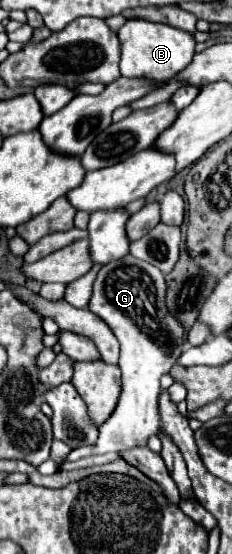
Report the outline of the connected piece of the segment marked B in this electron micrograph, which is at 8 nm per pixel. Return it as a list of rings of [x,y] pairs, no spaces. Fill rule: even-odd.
[[[131,20],[119,30],[121,38],[121,76],[125,78],[145,78],[155,84],[167,84],[181,70],[185,70],[195,56],[195,40],[183,30],[155,24],[147,20]]]

